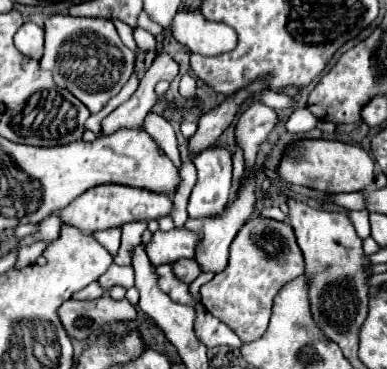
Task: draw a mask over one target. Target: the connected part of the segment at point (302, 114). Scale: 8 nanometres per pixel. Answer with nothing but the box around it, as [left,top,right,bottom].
[286,109,318,135]

